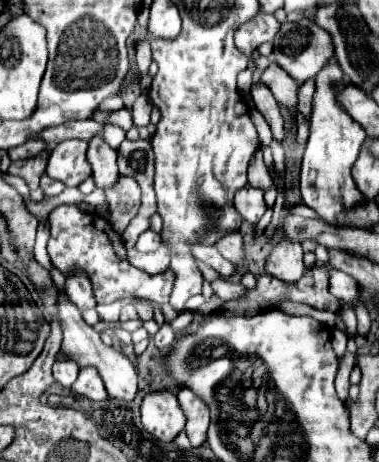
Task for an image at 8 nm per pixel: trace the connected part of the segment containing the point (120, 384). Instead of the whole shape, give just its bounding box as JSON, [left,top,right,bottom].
[53,290,137,402]

